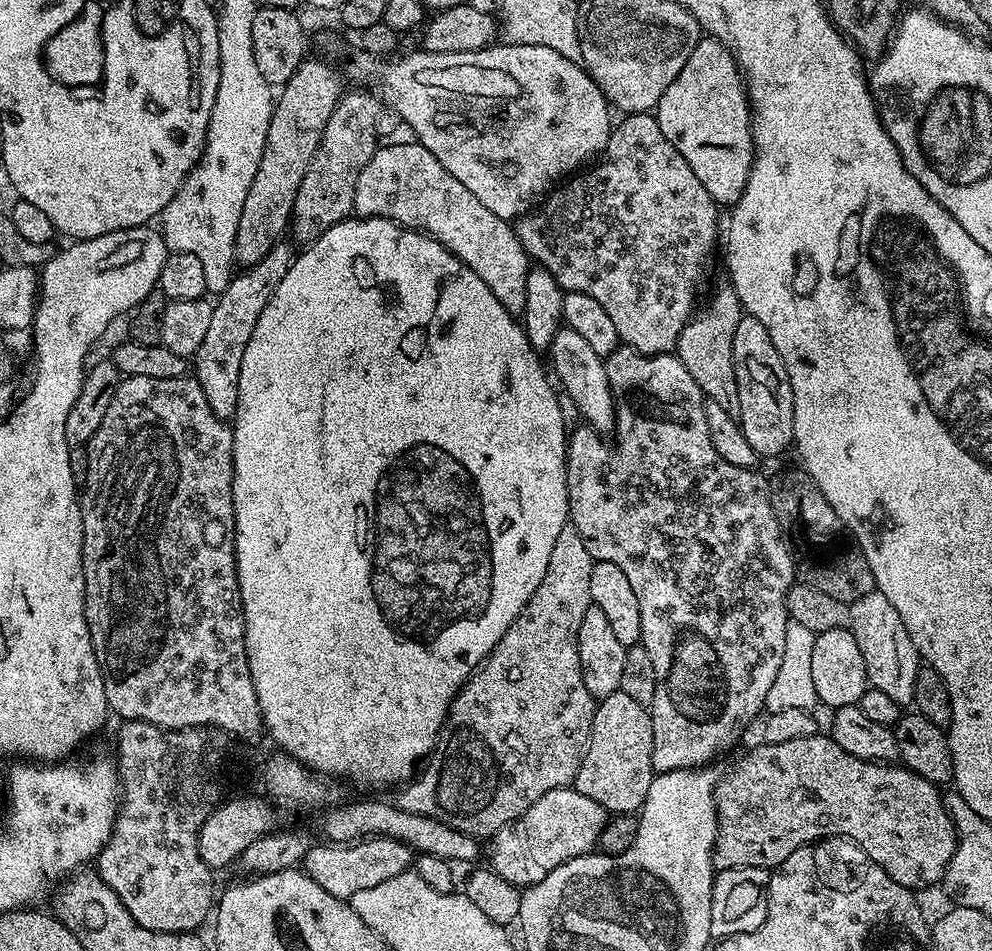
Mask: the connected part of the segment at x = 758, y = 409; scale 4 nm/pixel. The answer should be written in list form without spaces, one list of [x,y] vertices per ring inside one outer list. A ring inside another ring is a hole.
[[[744,314],[734,330],[734,374],[738,382],[740,429],[746,434],[757,457],[780,456],[793,447],[794,394],[786,366],[770,342],[770,333],[758,318]]]

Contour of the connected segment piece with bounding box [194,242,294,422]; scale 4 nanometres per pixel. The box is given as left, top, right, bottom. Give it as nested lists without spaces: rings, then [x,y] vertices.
[[[287,242],[275,244],[262,262],[237,271],[226,290],[215,297],[206,338],[202,338],[202,346],[198,346],[194,357],[194,378],[202,386],[202,394],[206,394],[206,402],[210,402],[210,410],[214,410],[219,420],[228,422],[236,415],[242,354],[250,343],[250,334],[254,334],[254,326],[258,326],[258,318],[262,318],[262,310],[266,310],[274,290],[278,290],[278,282],[286,278],[286,270],[290,270],[293,259],[294,251]]]

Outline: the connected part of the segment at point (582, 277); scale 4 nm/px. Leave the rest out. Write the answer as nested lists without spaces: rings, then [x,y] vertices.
[[[634,112],[625,115],[623,119],[621,124],[619,121],[613,127],[608,144],[604,147],[602,159],[599,161],[601,164],[597,168],[589,167],[587,170],[573,175],[567,182],[561,183],[539,207],[529,212],[527,216],[519,217],[515,221],[514,227],[516,237],[528,251],[529,257],[539,267],[550,270],[550,274],[554,274],[554,282],[558,282],[560,288],[565,292],[590,294],[590,298],[595,298],[605,308],[606,314],[610,314],[610,318],[618,330],[621,345],[638,350],[647,356],[663,356],[675,349],[682,330],[694,315],[694,309],[697,307],[697,305],[695,306],[696,287],[699,286],[700,275],[703,274],[704,267],[707,266],[708,259],[711,258],[712,251],[716,248],[716,235],[719,232],[721,235],[722,220],[716,217],[718,205],[714,198],[710,198],[710,190],[706,190],[706,186],[702,186],[702,182],[698,182],[694,170],[690,170],[690,162],[686,162],[686,158],[682,158],[682,154],[678,154],[678,150],[674,150],[674,146],[670,146],[670,141],[667,140],[666,134],[662,134],[655,115],[647,112]]]

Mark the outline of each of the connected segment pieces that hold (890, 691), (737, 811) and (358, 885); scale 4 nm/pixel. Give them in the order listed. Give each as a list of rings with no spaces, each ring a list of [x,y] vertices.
[[[878,591],[862,594],[862,598],[849,604],[848,609],[848,628],[854,634],[854,642],[858,642],[858,650],[862,650],[869,685],[882,690],[882,694],[889,695],[902,706],[911,705],[914,701],[914,682],[922,661],[914,642],[910,642],[910,634],[906,634],[906,626],[902,626],[902,618],[898,618],[898,610],[890,606],[886,594]]]
[[[817,734],[806,738],[794,738],[794,742],[778,742],[777,744],[757,743],[757,748],[752,748],[725,776],[721,775],[716,781],[716,821],[720,829],[716,835],[716,845],[712,851],[712,867],[719,870],[722,868],[767,868],[775,870],[779,865],[807,844],[814,844],[825,836],[847,836],[858,844],[864,852],[867,852],[875,864],[882,866],[882,870],[894,878],[902,886],[913,890],[928,888],[931,884],[939,885],[944,879],[946,870],[950,866],[950,858],[956,849],[956,828],[952,824],[952,816],[948,813],[948,807],[944,805],[944,796],[937,785],[930,783],[916,772],[911,772],[896,762],[877,762],[854,758],[854,754],[846,754],[838,742],[832,740],[831,735]]]
[[[369,836],[366,840],[355,840],[352,844],[333,844],[331,842],[313,843],[311,850],[302,861],[302,871],[326,894],[334,894],[334,898],[351,901],[354,894],[361,890],[371,890],[389,878],[398,878],[398,874],[409,871],[413,867],[414,853],[410,846],[385,836]]]

